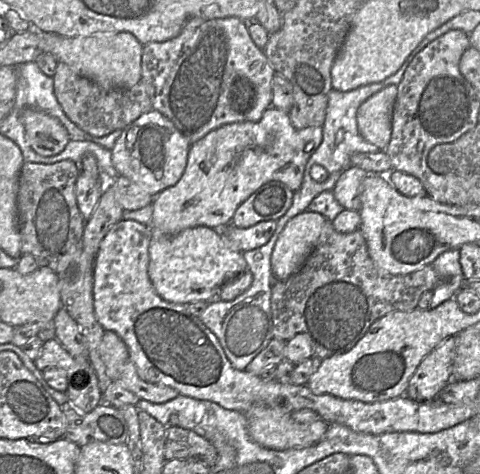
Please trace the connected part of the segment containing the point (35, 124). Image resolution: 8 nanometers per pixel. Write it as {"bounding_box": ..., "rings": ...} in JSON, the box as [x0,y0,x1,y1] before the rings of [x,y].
{"bounding_box":[22,107,71,157],"rings":[[[34,107],[23,110],[22,122],[28,143],[41,156],[51,157],[61,153],[71,140],[59,119]]]}

